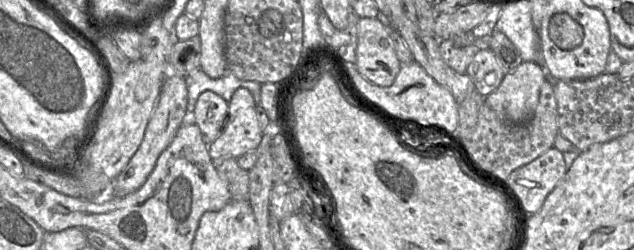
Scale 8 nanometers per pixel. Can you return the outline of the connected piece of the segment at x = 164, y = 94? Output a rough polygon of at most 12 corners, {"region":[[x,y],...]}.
{"region":[[168,76],[144,138],[113,181],[112,196],[138,190],[182,126],[188,90]]}

